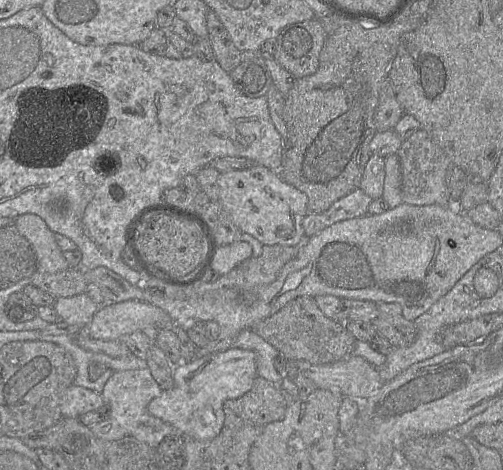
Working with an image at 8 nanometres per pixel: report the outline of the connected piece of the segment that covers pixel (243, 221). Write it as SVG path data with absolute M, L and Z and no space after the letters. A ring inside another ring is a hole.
M254 164L241 169L222 172L218 178L219 205L232 218L234 224L243 232L252 235L263 245L300 246L306 239L302 220L307 215L307 195L285 182L275 171Z

